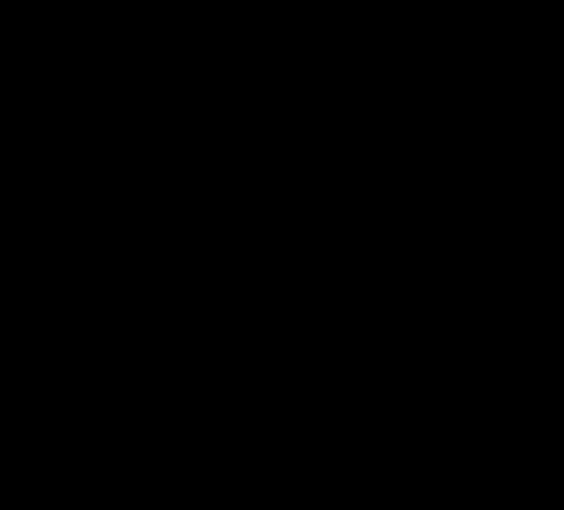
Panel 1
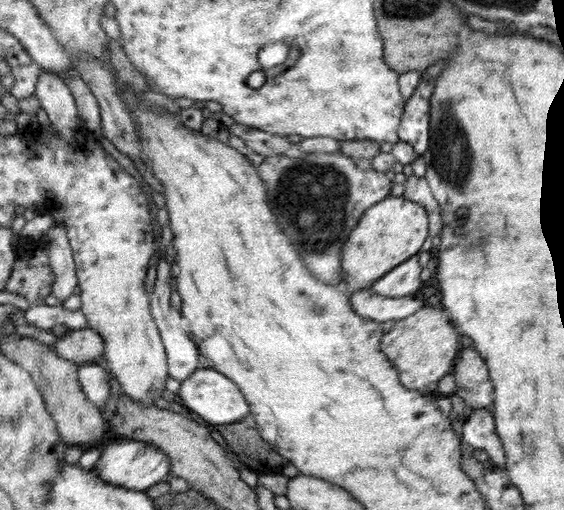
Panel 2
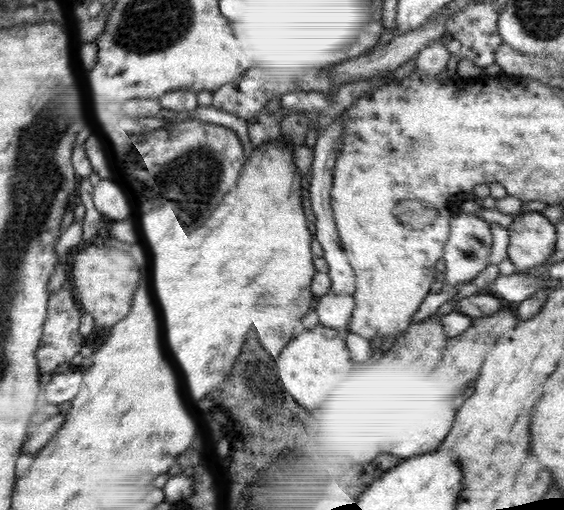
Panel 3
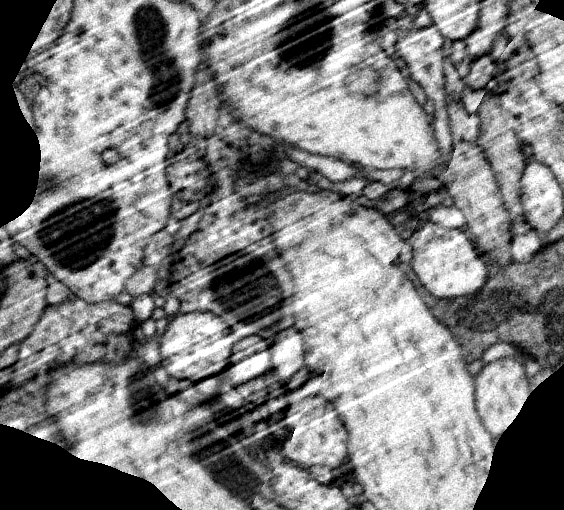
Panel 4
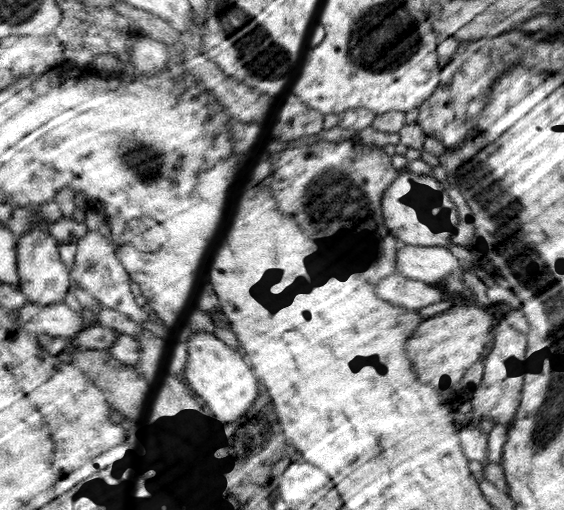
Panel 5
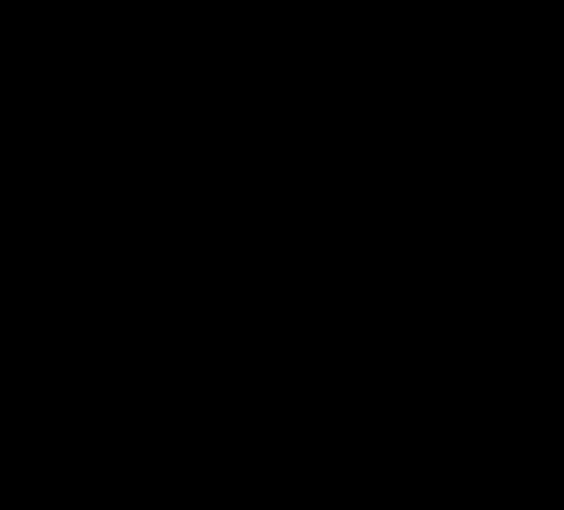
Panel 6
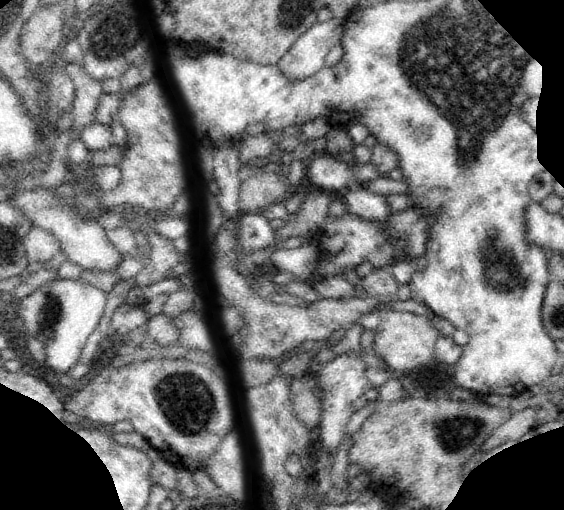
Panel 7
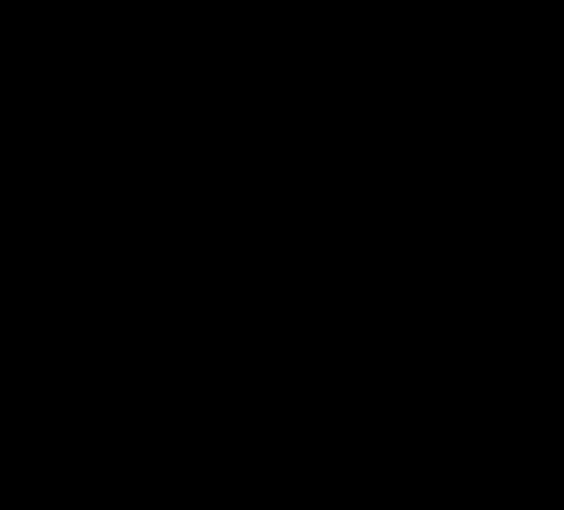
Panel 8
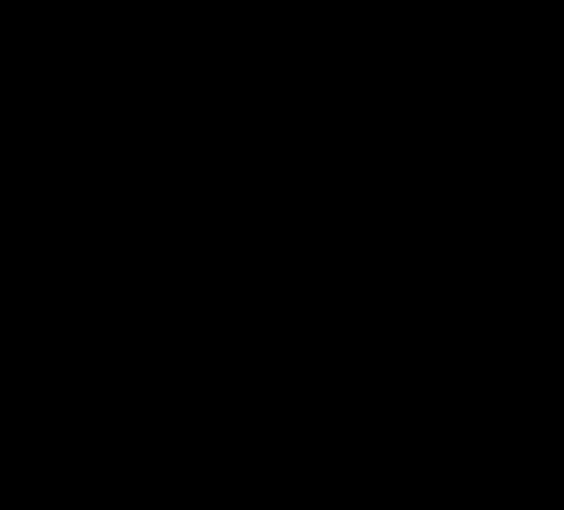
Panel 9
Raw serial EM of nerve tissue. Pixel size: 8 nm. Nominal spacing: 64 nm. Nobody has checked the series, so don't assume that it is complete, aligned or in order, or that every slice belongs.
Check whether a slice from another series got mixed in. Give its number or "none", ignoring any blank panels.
7

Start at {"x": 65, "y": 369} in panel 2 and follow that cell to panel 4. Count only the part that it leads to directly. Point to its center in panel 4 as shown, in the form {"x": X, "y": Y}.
{"x": 497, "y": 141}

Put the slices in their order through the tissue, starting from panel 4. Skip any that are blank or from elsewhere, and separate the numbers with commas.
4, 5, 3, 2

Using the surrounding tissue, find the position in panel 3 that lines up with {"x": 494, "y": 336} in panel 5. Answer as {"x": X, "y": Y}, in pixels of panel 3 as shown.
{"x": 76, "y": 289}

